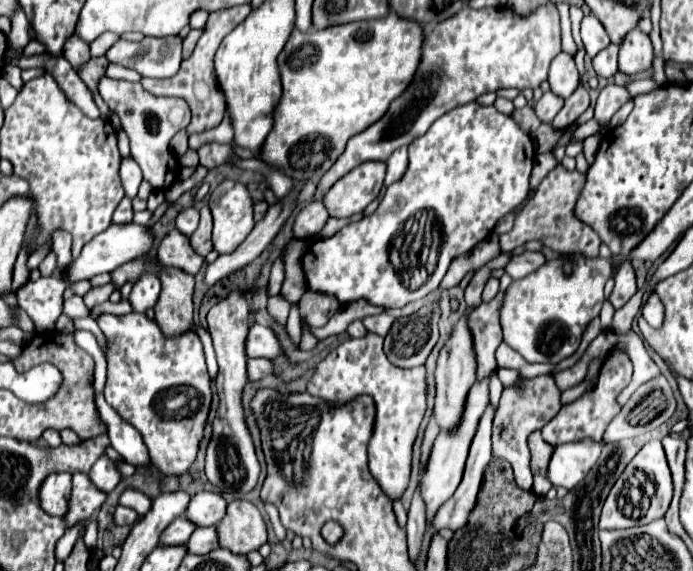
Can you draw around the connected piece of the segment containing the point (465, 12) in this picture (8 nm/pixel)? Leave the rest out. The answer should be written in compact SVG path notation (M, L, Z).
M552 2L538 8L528 18L514 16L506 6L480 10L470 6L462 8L458 16L442 20L442 24L436 24L426 36L422 62L408 90L390 104L388 112L378 122L360 132L360 136L348 140L344 154L318 182L314 200L322 200L334 182L358 164L368 160L388 160L396 148L412 144L448 110L474 102L480 94L496 92L500 88L538 88L548 78L548 66L558 54L560 16Z

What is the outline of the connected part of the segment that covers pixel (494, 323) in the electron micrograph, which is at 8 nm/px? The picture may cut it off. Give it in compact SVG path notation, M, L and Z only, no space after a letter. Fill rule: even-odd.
M502 292L488 302L474 308L468 316L468 328L472 332L472 344L474 344L474 356L478 364L478 376L476 380L484 380L494 368L494 350L502 342L502 330L498 322L498 310L502 306Z

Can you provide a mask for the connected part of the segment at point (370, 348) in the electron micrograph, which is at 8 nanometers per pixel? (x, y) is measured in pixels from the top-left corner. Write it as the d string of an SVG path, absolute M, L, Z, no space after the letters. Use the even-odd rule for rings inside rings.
M368 332L362 338L348 338L336 346L314 368L306 392L332 406L342 406L342 402L350 402L360 394L370 394L376 400L378 412L374 434L368 442L368 468L390 500L402 498L410 482L412 446L426 412L426 366L404 370L390 364L382 350L382 336Z

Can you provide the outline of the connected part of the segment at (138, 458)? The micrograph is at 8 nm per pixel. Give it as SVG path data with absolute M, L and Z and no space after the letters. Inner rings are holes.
M96 396L96 406L98 406L98 412L100 412L100 418L108 426L110 444L122 456L122 460L136 466L136 468L148 468L150 466L148 450L146 450L138 430L134 430L128 422L124 422L116 414L116 410L112 410L106 404L104 396Z

